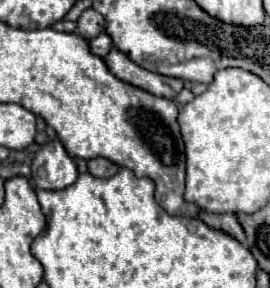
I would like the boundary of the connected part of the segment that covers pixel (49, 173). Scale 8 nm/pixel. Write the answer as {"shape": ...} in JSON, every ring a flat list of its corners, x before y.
{"shape":[[59,139,41,145,31,163,31,179,37,189,47,191,65,189,77,179,77,167]]}

